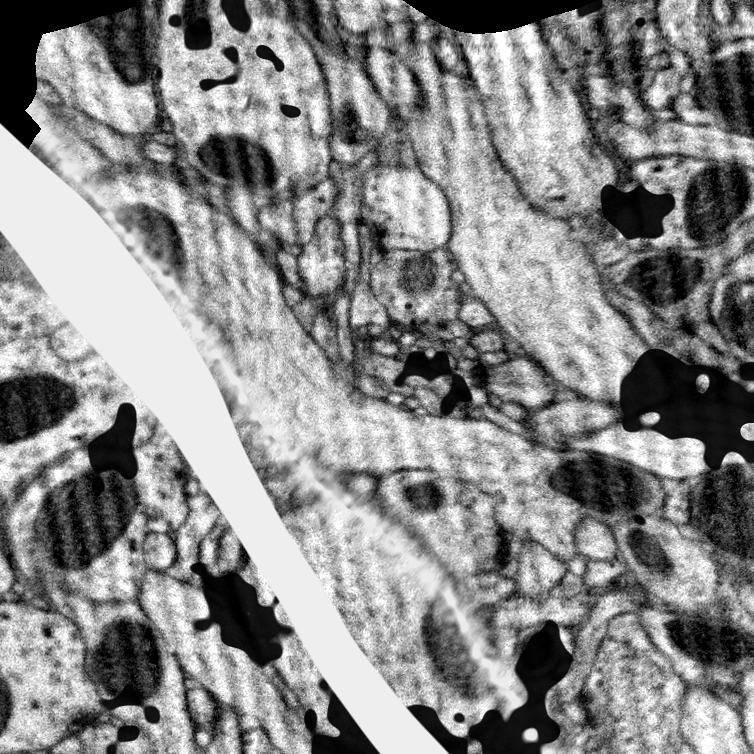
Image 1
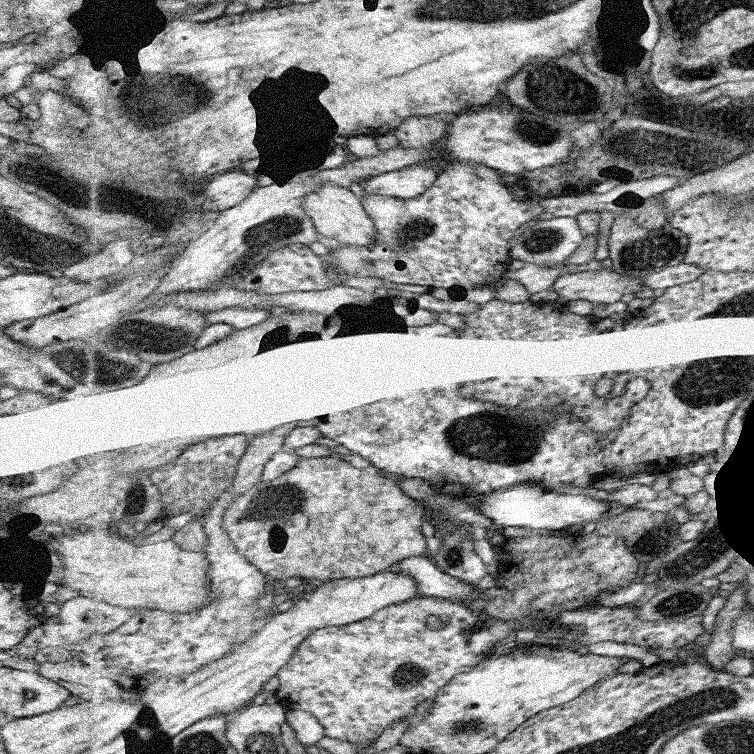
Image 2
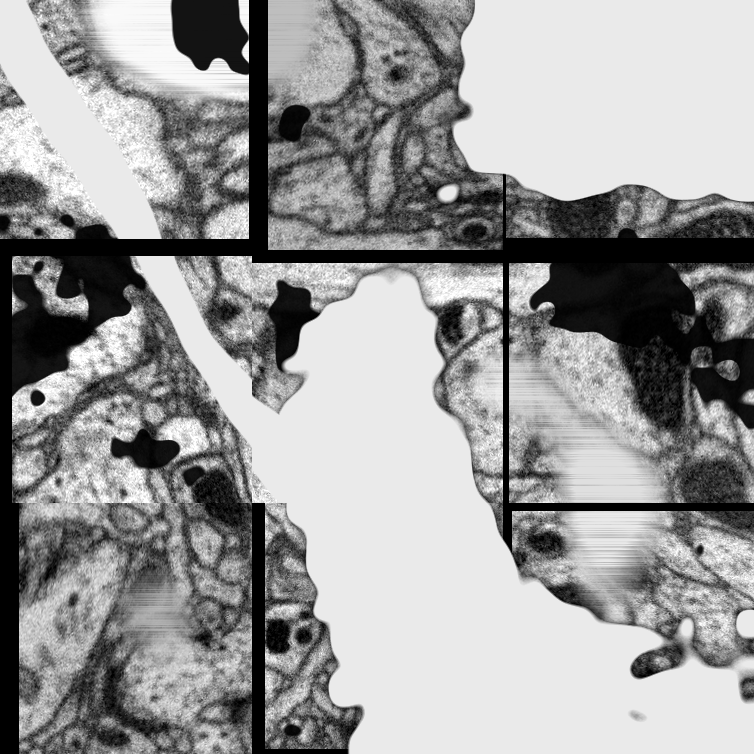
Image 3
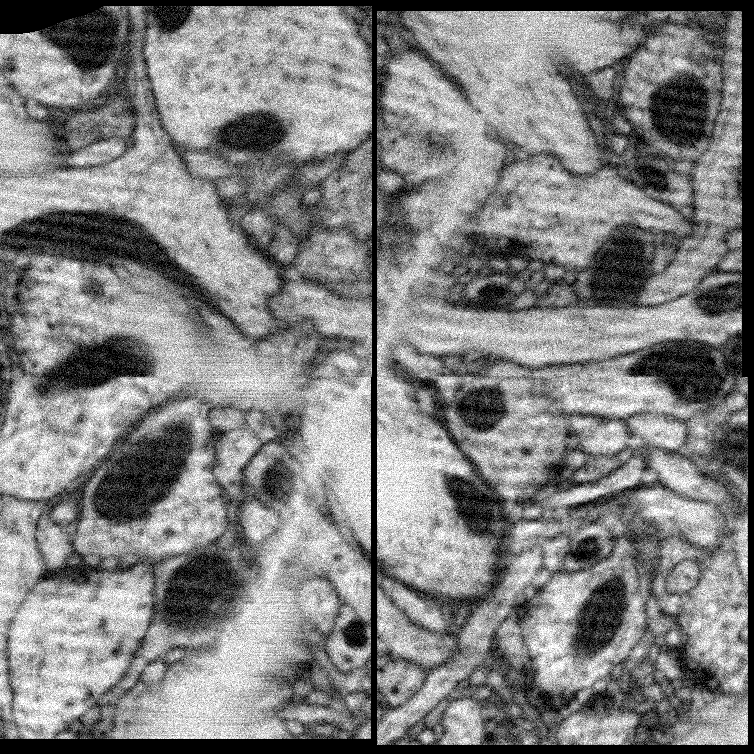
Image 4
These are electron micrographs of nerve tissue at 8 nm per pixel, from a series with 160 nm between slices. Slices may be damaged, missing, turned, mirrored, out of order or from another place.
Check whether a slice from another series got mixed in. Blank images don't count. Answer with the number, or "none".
2

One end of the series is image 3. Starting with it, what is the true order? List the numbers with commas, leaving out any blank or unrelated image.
3, 4, 1

